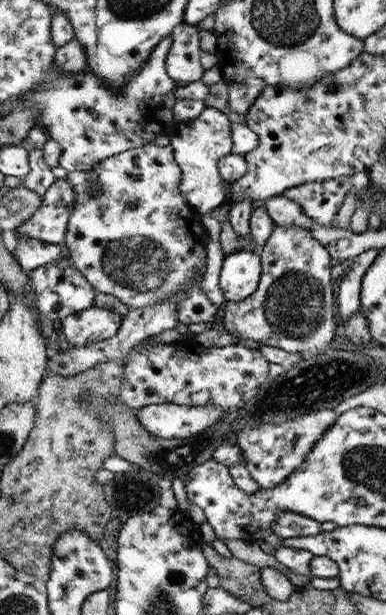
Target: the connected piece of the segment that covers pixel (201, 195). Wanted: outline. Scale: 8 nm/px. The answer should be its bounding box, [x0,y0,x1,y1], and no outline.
[169,107,232,215]

